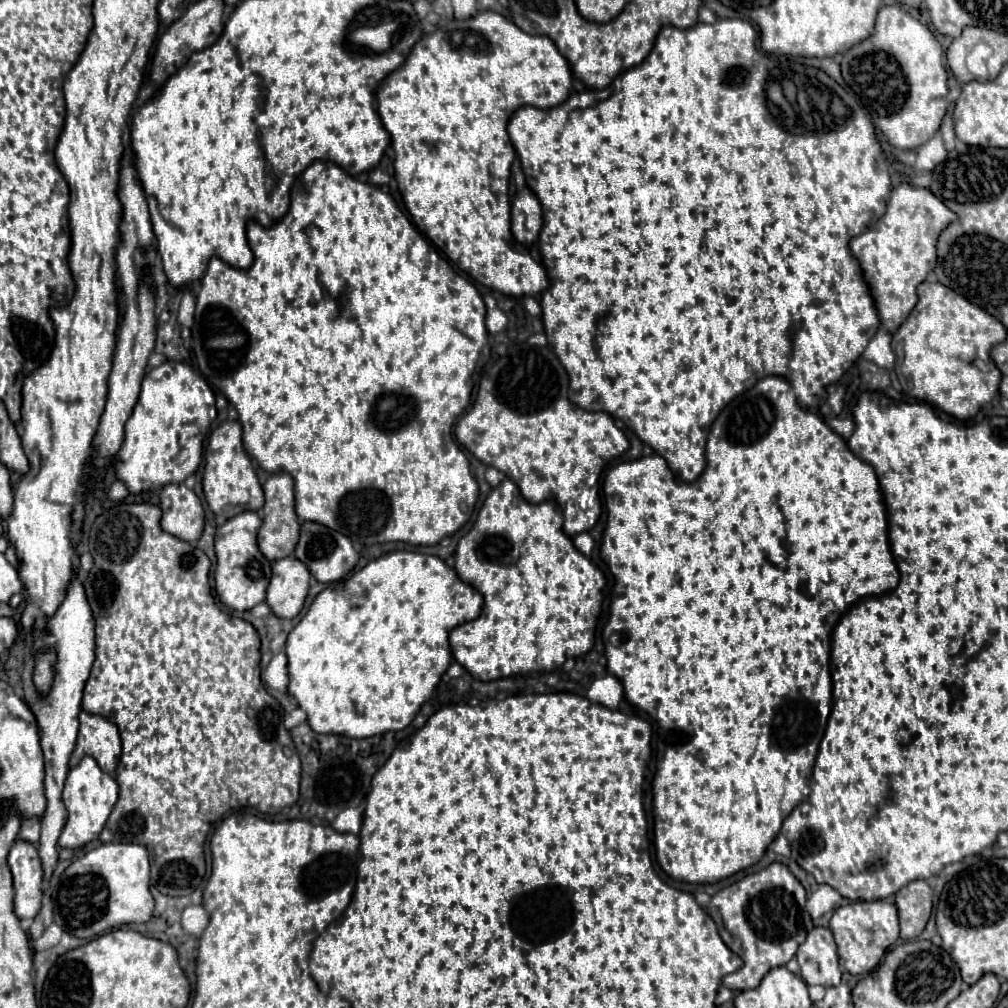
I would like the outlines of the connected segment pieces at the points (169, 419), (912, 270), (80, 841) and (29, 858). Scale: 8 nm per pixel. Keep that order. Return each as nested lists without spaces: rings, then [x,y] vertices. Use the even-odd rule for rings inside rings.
[[[166,361],[150,369],[142,381],[138,403],[126,421],[124,445],[114,471],[130,493],[142,493],[168,483],[182,483],[202,461],[202,443],[216,419],[212,387],[190,365]]]
[[[900,183],[892,189],[888,209],[876,227],[850,241],[850,251],[860,261],[864,279],[872,287],[880,321],[890,333],[902,325],[902,321],[918,303],[916,287],[926,281],[928,273],[938,261],[936,241],[946,225],[956,221],[956,217],[958,215],[950,211],[930,189],[916,187],[912,183]]]
[[[84,757],[74,769],[70,769],[66,777],[64,805],[68,809],[68,821],[58,839],[60,847],[76,849],[98,839],[116,801],[118,801],[118,783],[108,773],[104,773],[92,757]]]
[[[14,841],[8,853],[8,867],[14,877],[14,909],[20,919],[32,919],[42,901],[42,865],[38,851],[28,841]]]

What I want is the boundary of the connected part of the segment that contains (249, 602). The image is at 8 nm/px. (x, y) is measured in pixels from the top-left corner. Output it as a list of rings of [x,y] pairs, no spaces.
[[[244,511],[232,519],[228,519],[222,527],[218,527],[216,533],[216,593],[222,603],[226,603],[234,611],[248,611],[254,605],[262,603],[266,599],[266,589],[272,577],[272,565],[258,549],[258,529],[262,525],[262,519],[254,511]]]

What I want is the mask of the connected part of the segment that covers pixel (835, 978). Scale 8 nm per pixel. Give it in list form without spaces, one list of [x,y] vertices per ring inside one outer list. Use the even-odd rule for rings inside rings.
[[[814,927],[806,941],[798,947],[796,959],[800,963],[800,975],[808,985],[836,987],[840,985],[842,969],[838,963],[836,941],[830,929]]]

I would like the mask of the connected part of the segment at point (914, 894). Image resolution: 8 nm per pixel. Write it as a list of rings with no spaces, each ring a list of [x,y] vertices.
[[[910,881],[896,893],[900,915],[900,937],[910,941],[918,937],[932,913],[932,887],[926,881]]]

